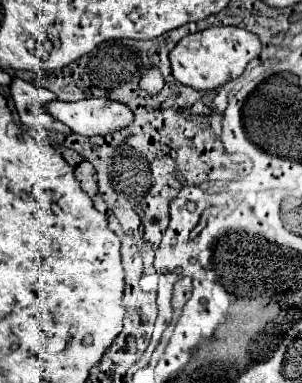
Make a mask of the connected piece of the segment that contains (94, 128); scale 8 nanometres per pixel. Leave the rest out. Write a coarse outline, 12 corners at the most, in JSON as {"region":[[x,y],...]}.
{"region":[[86,97],[52,101],[50,113],[84,137],[132,125],[120,101]]}

